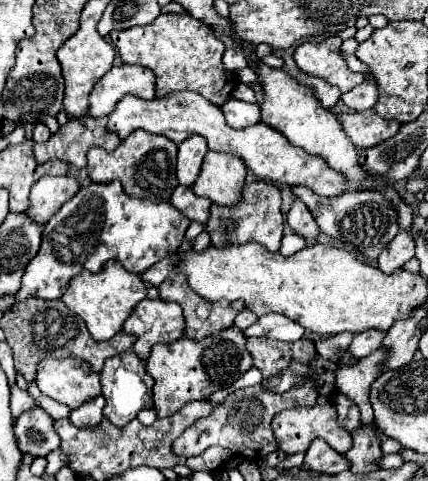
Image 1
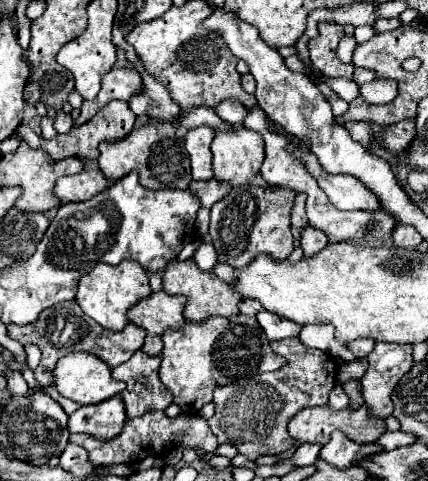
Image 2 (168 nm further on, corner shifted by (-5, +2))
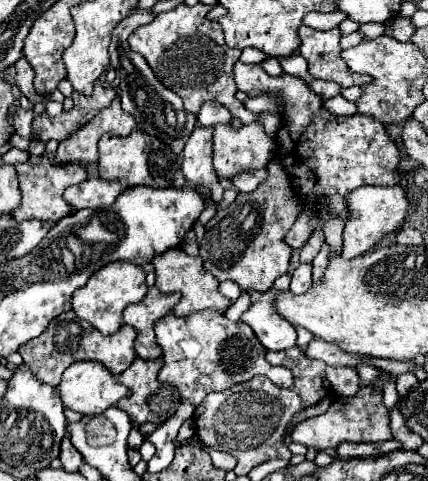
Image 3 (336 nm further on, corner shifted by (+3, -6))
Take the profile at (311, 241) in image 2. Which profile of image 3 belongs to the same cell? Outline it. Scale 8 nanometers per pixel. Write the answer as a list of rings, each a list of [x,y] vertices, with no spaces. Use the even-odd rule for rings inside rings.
[[[302,262],[302,264],[296,268],[296,272],[292,274],[290,292],[292,292],[292,294],[304,294],[304,292],[308,292],[310,286],[312,286],[312,266]]]

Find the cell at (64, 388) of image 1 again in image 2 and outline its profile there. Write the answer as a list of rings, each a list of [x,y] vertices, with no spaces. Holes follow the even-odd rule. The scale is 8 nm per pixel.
[[[72,352],[58,360],[54,368],[56,390],[78,404],[98,404],[124,390],[124,382],[116,382],[108,364],[88,352]]]

